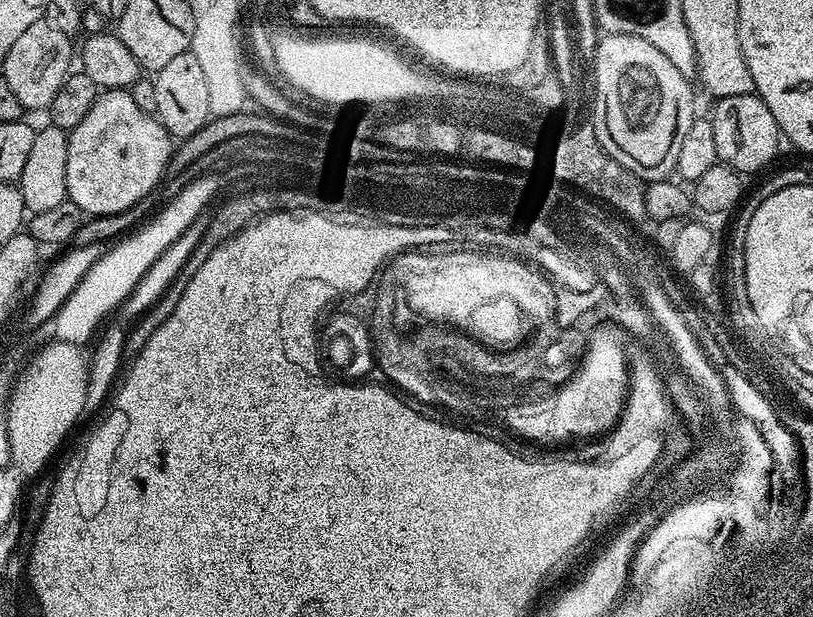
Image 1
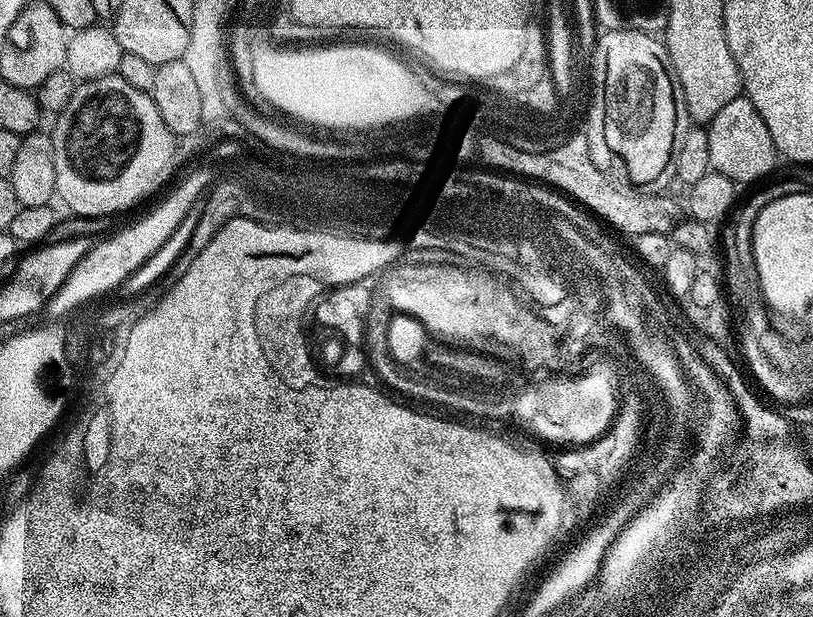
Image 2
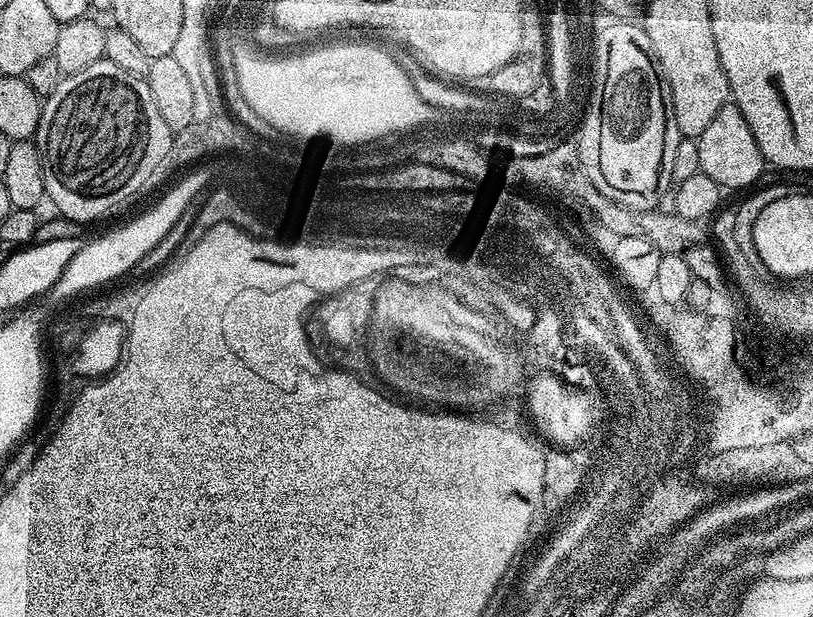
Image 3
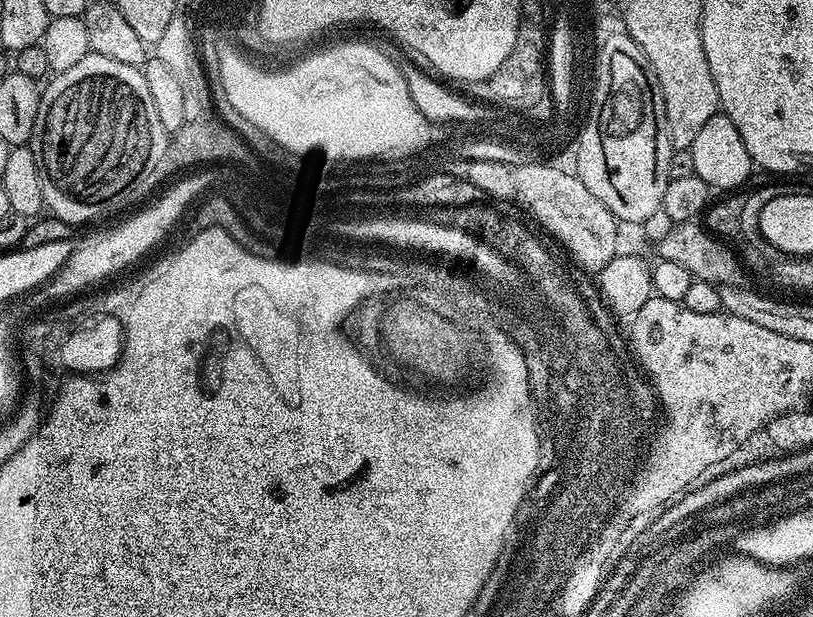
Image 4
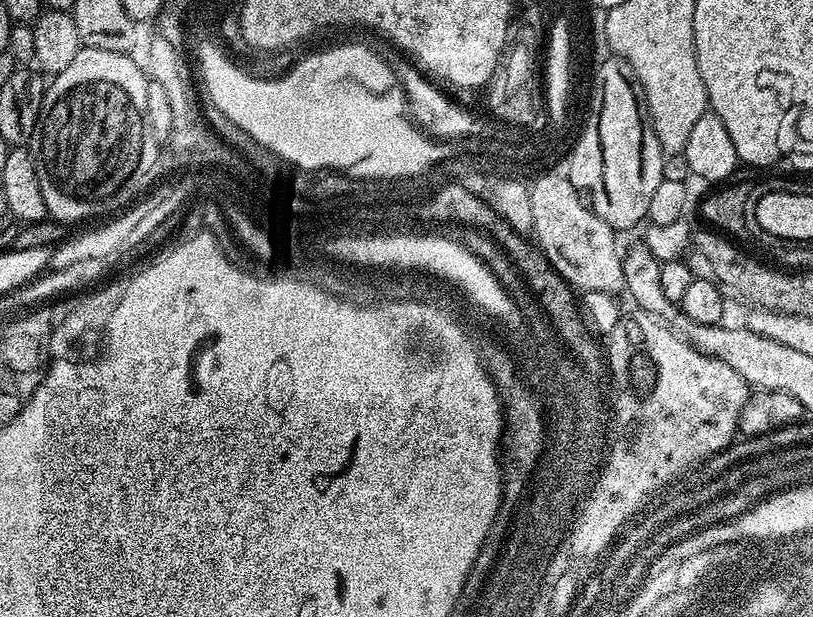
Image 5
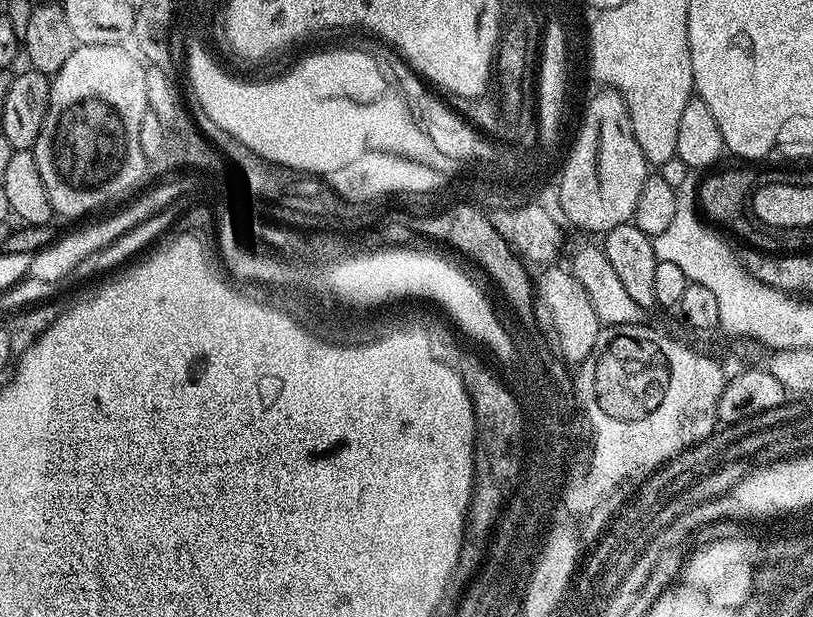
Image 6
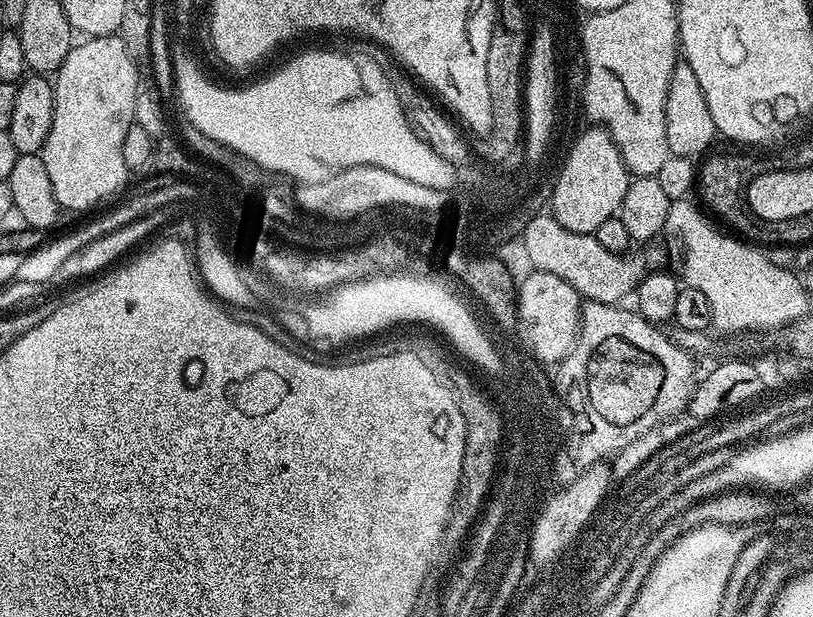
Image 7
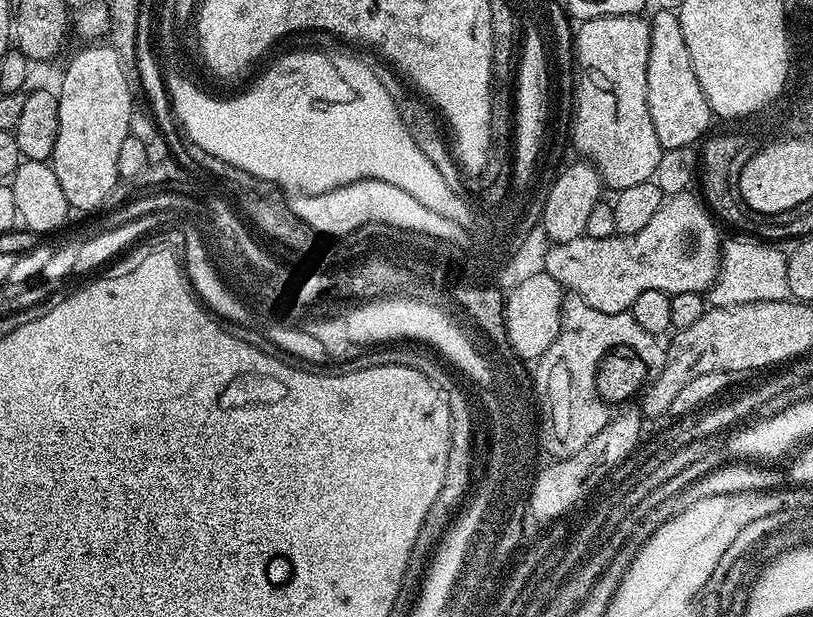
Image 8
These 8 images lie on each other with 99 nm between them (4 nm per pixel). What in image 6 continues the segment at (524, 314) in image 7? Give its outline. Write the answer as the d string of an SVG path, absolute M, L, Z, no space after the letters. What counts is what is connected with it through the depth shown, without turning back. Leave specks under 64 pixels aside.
M548 266L543 269L541 276L534 280L534 303L538 309L538 320L550 333L551 343L558 353L560 360L572 366L579 366L594 350L594 342L598 342L602 323L594 312L590 294L583 288L582 283L572 276L571 271Z

